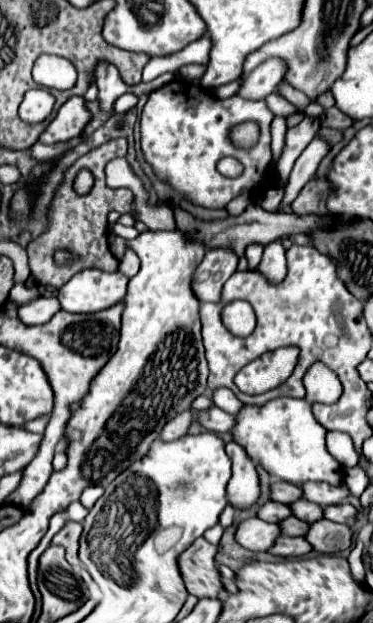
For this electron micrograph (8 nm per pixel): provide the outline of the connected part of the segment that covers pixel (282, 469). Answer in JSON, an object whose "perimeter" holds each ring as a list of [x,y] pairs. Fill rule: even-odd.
{"perimeter":[[[275,398],[263,406],[243,406],[235,420],[237,424],[231,430],[235,442],[247,450],[251,460],[263,464],[273,478],[295,484],[321,480],[339,486],[343,482],[343,466],[325,448],[327,430],[315,422],[311,402],[305,398]]]}

